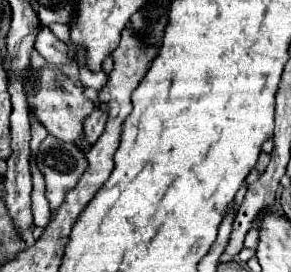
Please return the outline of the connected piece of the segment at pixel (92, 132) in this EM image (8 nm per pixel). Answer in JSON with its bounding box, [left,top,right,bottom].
[74,106,106,150]

